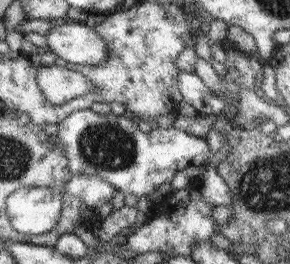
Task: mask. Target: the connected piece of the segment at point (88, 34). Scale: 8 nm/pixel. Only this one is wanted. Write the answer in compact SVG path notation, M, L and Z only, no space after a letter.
M60 21L46 34L44 50L76 65L98 65L106 61L108 46L94 27L85 22Z

